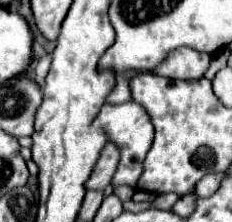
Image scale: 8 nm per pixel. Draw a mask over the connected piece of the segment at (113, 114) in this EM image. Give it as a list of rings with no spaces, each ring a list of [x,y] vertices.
[[[125,102],[125,104],[117,104],[117,106],[111,106],[111,104],[105,104],[99,112],[99,116],[95,118],[95,124],[97,126],[103,126],[107,130],[107,136],[111,142],[115,142],[121,150],[121,160],[119,160],[119,166],[117,166],[117,172],[113,176],[113,186],[119,186],[119,184],[127,184],[127,186],[135,186],[137,178],[141,176],[141,166],[143,166],[143,160],[145,160],[145,154],[153,142],[153,124],[151,124],[151,118],[149,114],[145,112],[143,106],[137,106],[137,102]]]

